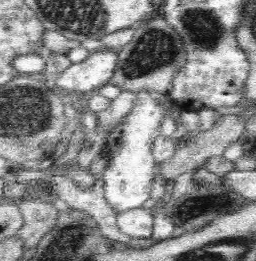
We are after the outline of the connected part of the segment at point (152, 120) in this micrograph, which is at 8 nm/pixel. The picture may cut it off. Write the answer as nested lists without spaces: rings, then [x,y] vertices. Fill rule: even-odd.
[[[140,90],[136,93],[137,100],[125,118],[107,135],[107,140],[102,150],[104,159],[108,165],[100,173],[99,181],[104,186],[104,196],[111,209],[116,214],[137,209],[151,199],[151,186],[155,178],[157,162],[153,158],[153,142],[159,135],[159,126],[165,116],[169,116],[169,110],[180,108],[173,105],[171,97],[167,94],[163,98],[157,98],[157,93]]]

